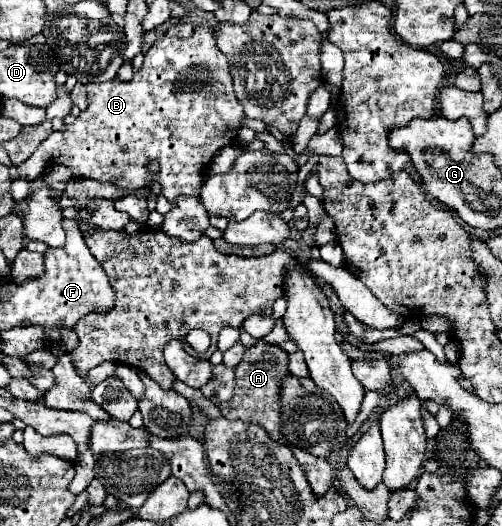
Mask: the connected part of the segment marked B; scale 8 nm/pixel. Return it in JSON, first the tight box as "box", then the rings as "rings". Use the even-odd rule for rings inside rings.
{"box":[16,26,244,202],"rings":[[[198,26],[194,30],[194,34],[190,38],[170,38],[170,36],[162,36],[160,40],[156,40],[150,50],[146,52],[144,56],[144,66],[142,70],[138,70],[132,78],[132,82],[118,82],[118,80],[110,80],[110,82],[102,82],[102,84],[86,84],[86,90],[88,90],[88,108],[84,112],[80,112],[80,116],[66,116],[64,118],[64,124],[66,124],[66,130],[64,132],[52,132],[40,146],[38,150],[26,160],[22,162],[16,170],[18,170],[18,178],[30,178],[30,180],[38,180],[42,176],[42,170],[48,166],[48,164],[62,164],[62,166],[68,166],[72,170],[72,176],[74,178],[92,178],[92,180],[100,180],[100,182],[110,182],[118,188],[120,196],[126,196],[130,190],[138,190],[142,186],[146,186],[148,182],[160,182],[162,184],[162,194],[174,202],[180,194],[186,194],[186,196],[194,196],[198,198],[198,190],[204,182],[204,168],[206,164],[212,160],[212,156],[228,146],[228,144],[234,144],[236,140],[236,134],[240,130],[240,120],[244,118],[244,110],[242,110],[242,104],[236,100],[236,94],[234,94],[234,88],[232,88],[232,78],[230,78],[230,72],[228,72],[228,62],[226,62],[226,56],[218,50],[216,46],[216,34],[208,28],[208,26]],[[146,160],[158,160],[160,162],[160,172],[158,174],[152,174],[148,168],[146,168]]]}

